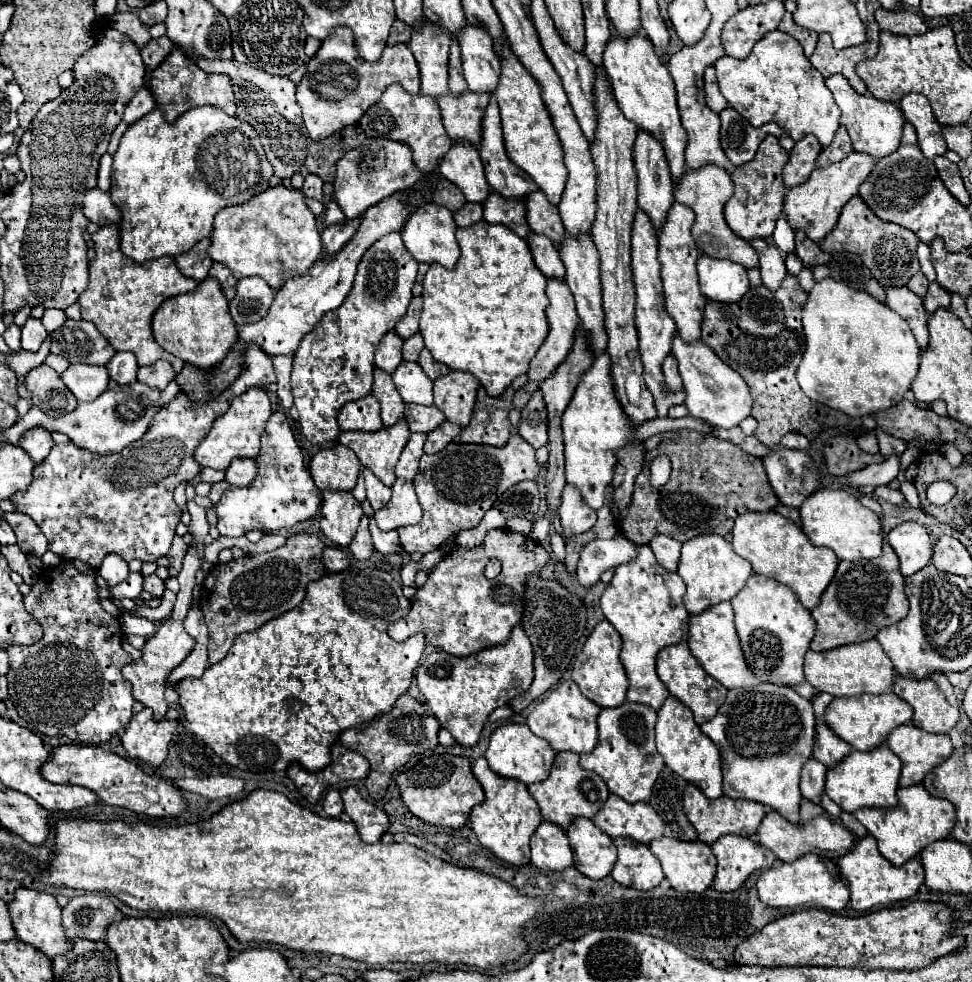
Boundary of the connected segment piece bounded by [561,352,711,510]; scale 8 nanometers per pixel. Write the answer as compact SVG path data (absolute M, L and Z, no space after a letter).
M607 352L597 354L591 368L581 374L581 380L575 388L575 394L563 414L563 440L565 440L565 478L569 484L577 486L585 498L585 502L599 510L603 506L603 492L605 486L611 482L617 466L615 452L627 444L643 442L653 434L667 432L667 430L699 430L711 434L711 426L695 420L693 416L685 416L681 420L673 418L653 418L641 424L633 424L633 420L625 414L621 402L615 396L615 386L611 378L611 356Z

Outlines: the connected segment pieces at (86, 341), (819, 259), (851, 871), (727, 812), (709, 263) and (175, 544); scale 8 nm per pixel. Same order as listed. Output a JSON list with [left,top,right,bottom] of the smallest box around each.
[[51,320,115,364],[795,232,831,268],[837,834,923,910],[683,784,767,844],[697,254,749,302],[167,535,188,577]]

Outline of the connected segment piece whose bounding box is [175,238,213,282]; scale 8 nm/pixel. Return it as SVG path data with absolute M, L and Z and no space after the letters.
M203 238L203 240L201 240L199 244L195 244L189 252L177 256L177 258L175 258L177 268L179 268L185 276L189 276L189 278L193 278L193 280L197 280L197 282L205 280L211 264L213 264L213 260L211 260L209 254L207 254L209 244L211 244L211 238Z

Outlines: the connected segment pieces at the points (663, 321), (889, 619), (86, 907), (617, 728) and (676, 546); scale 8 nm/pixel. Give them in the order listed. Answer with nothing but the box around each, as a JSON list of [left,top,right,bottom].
[[631,208,683,416],[811,540,909,652],[63,892,117,940],[581,702,663,802],[649,536,681,572]]

